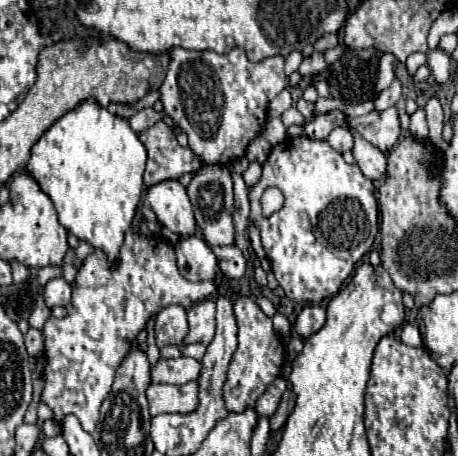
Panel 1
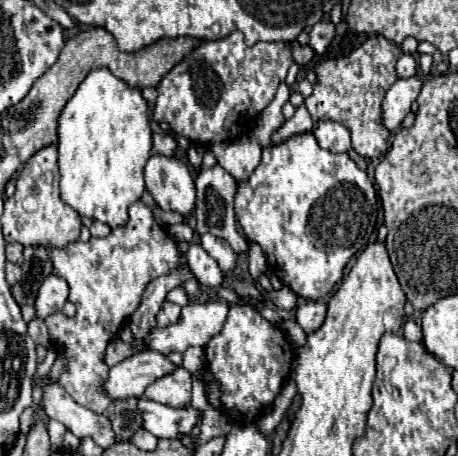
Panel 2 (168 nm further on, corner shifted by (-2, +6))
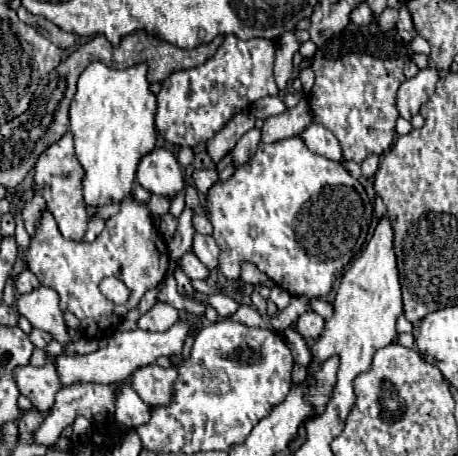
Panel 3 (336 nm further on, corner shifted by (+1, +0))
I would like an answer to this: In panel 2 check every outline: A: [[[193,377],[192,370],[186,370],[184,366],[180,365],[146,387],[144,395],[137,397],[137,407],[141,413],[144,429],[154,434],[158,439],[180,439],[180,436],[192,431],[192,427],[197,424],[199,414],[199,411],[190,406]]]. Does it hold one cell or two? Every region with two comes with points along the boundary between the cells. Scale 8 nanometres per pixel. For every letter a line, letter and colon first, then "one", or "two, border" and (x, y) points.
A: two, border (143, 396), (171, 407), (181, 408), (189, 406)

